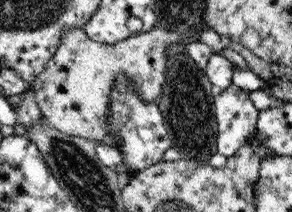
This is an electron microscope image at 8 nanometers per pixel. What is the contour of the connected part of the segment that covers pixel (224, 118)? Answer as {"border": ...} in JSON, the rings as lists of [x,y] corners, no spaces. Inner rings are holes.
{"border":[[[230,86],[215,95],[216,146],[222,156],[232,156],[256,131],[259,110],[247,97],[248,91]]]}

